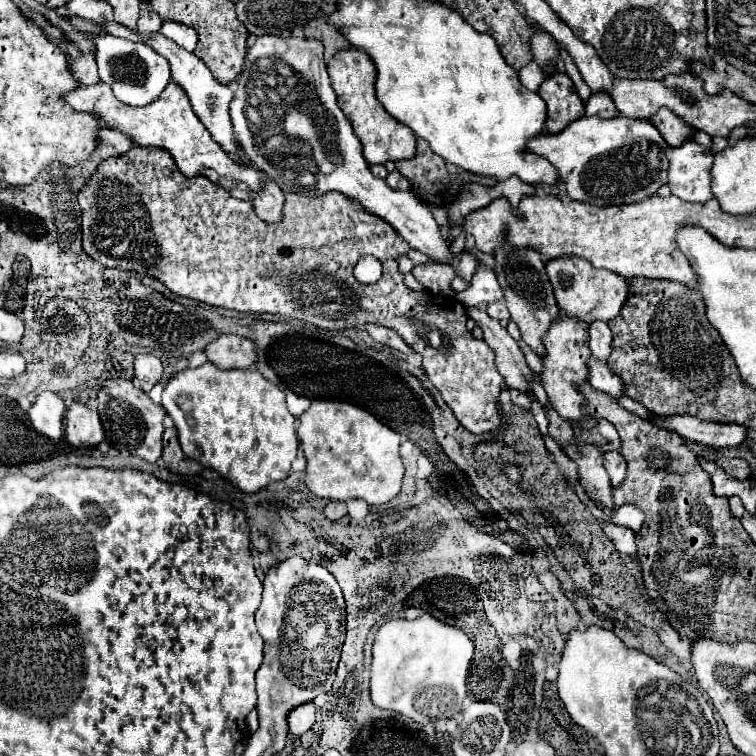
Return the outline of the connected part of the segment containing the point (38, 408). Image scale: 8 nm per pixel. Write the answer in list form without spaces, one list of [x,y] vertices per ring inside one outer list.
[[[45,391],[37,397],[37,401],[29,409],[29,419],[33,427],[49,439],[59,439],[63,435],[63,417],[65,403],[59,395]]]

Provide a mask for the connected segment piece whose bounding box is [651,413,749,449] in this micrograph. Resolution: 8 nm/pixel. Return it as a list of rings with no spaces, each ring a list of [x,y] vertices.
[[[651,413],[651,423],[655,423],[661,429],[675,431],[683,439],[693,441],[693,443],[703,443],[703,445],[713,445],[719,449],[733,449],[739,445],[745,445],[747,439],[747,429],[737,425],[737,423],[715,423],[715,421],[705,421],[693,415],[671,415],[671,417],[661,417]]]

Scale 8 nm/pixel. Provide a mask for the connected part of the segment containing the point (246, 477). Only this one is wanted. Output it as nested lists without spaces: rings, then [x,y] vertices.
[[[211,363],[197,369],[175,373],[165,385],[161,405],[175,421],[181,449],[187,457],[217,471],[223,479],[233,483],[243,493],[257,493],[273,481],[289,475],[291,463],[297,455],[297,421],[285,409],[285,392],[280,385],[267,381],[259,371],[221,371]]]

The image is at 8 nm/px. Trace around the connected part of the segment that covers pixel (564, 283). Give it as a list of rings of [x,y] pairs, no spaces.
[[[559,255],[555,259],[547,259],[545,263],[547,275],[551,279],[557,305],[571,317],[577,317],[585,323],[593,321],[611,321],[619,315],[625,299],[629,283],[623,281],[619,275],[613,275],[605,269],[595,269],[591,263],[575,255]]]

